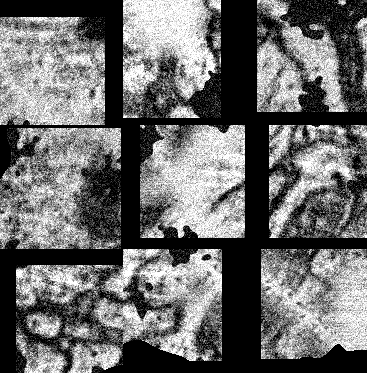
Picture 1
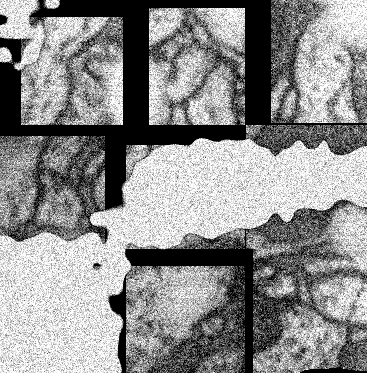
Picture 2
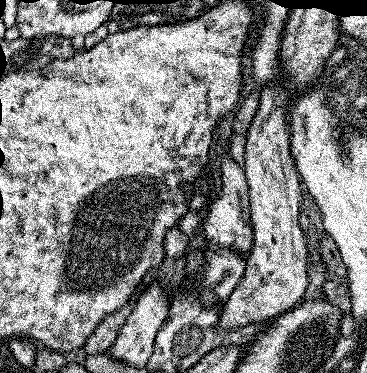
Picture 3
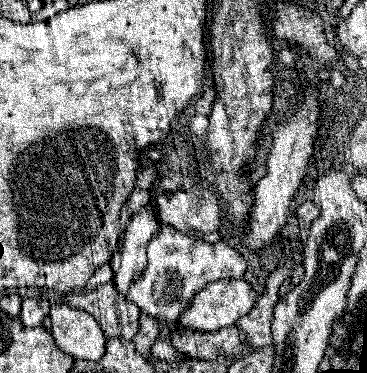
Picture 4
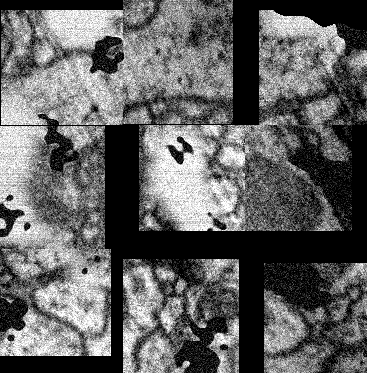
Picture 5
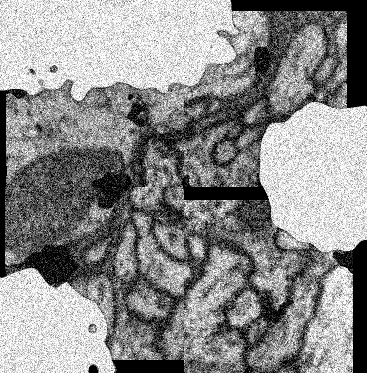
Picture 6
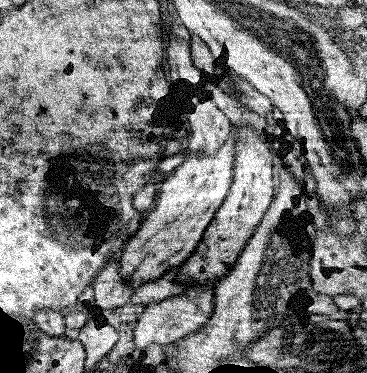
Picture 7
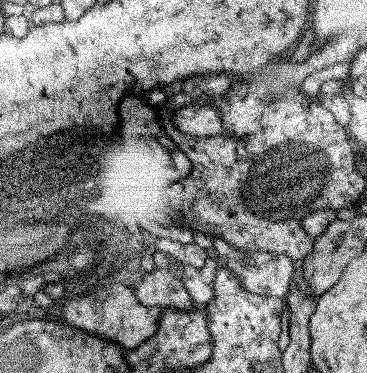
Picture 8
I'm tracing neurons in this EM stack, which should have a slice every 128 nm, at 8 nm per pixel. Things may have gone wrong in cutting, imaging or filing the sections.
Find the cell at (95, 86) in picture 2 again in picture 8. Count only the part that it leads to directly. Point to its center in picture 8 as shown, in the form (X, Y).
(252, 193)

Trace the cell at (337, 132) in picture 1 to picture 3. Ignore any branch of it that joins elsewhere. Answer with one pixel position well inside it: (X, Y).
(330, 252)

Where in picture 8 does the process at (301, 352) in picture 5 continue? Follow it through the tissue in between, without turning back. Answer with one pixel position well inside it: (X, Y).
(296, 360)

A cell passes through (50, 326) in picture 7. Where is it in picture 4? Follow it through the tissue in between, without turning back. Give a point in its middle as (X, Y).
(12, 304)

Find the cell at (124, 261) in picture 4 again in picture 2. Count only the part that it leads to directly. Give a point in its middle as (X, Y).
(16, 193)

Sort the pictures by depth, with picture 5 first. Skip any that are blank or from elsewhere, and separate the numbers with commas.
5, 8, 6, 2, 4, 3, 7, 1

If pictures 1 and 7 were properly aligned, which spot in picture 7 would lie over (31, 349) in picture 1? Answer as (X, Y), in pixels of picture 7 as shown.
(53, 352)

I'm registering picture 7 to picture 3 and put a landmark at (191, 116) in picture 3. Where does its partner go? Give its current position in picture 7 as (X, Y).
(149, 67)

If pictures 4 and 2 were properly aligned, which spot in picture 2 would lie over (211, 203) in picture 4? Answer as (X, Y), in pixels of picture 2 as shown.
(84, 177)

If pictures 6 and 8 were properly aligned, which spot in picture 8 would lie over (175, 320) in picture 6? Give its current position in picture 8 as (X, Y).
(210, 321)

